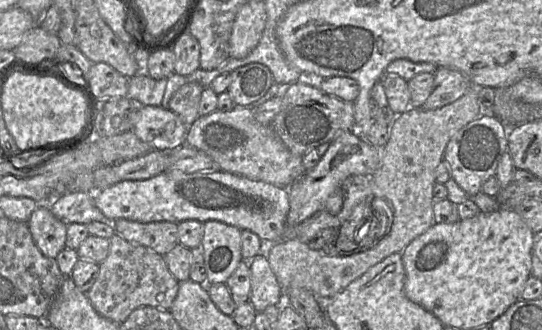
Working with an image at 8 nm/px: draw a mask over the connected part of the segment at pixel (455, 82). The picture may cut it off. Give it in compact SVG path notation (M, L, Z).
M438 67L434 73L433 91L421 108L433 110L453 103L471 86L473 85L462 72L448 67Z

